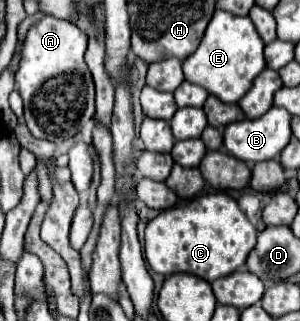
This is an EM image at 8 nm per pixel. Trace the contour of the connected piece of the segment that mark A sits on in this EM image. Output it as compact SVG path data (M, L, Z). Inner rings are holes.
M44 17L28 29L16 89L24 99L24 117L38 139L66 139L76 135L94 115L94 81L84 63L88 37L70 21ZM64 99L64 103L60 103Z

